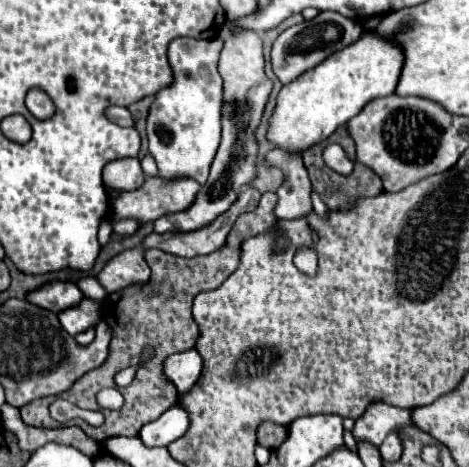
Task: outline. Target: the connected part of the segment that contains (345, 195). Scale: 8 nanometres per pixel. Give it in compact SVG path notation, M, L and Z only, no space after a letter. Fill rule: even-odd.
M340 126L340 130L336 130L336 134L332 134L332 138L328 138L328 140L324 140L324 142L318 142L316 146L310 146L308 150L304 150L302 158L304 158L304 166L306 166L308 174L310 174L314 192L318 192L318 194L322 196L324 204L326 204L330 210L338 210L338 212L340 212L340 210L346 210L346 208L350 208L358 198L372 198L372 196L378 196L378 194L382 192L382 180L378 178L378 174L374 174L368 166L364 166L364 164L360 164L360 162L356 160L354 140L352 140L350 134L348 134L348 126ZM332 142L340 144L340 146L344 148L346 156L354 162L354 172L352 172L350 176L340 176L338 172L334 172L332 168L328 168L328 166L324 164L324 160L322 160L322 150L324 150L328 144L332 144Z

